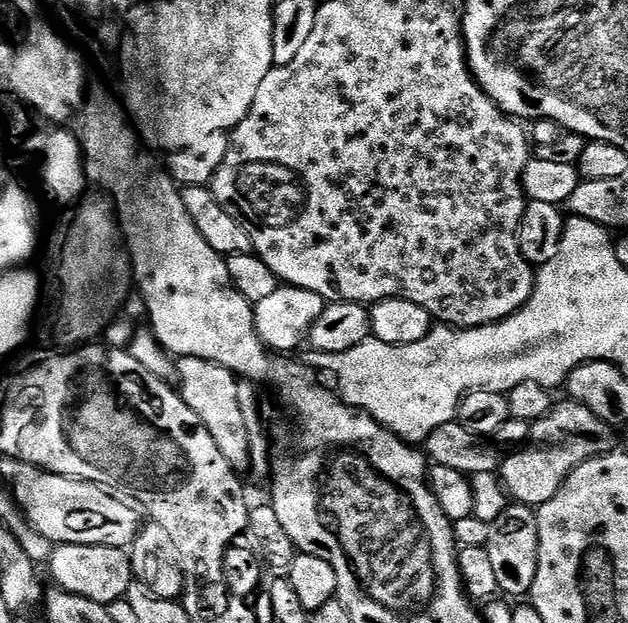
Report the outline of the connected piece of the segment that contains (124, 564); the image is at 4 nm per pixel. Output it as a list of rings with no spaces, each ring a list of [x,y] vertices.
[[[65,543],[59,546],[50,561],[52,567],[52,579],[57,588],[62,591],[68,591],[72,595],[84,597],[95,603],[117,603],[119,599],[125,598],[133,590],[132,584],[132,567],[134,571],[134,563],[130,558],[127,550],[119,547],[107,547],[106,545],[74,545],[73,543]]]

